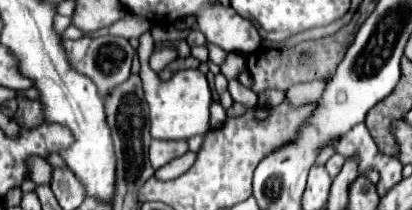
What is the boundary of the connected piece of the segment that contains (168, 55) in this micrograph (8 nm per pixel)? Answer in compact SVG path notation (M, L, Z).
M164 47L164 49L156 49L154 53L152 53L152 57L150 57L150 67L156 71L156 73L160 73L170 61L174 61L178 55L176 55L176 51L174 49L168 49L168 47Z

